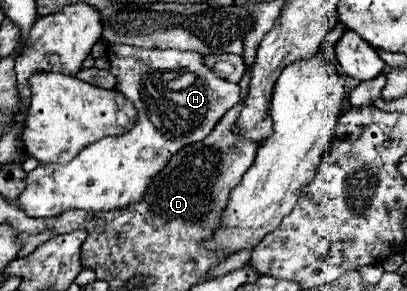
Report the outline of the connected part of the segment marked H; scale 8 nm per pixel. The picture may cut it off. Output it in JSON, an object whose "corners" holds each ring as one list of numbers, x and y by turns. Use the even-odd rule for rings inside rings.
{"corners":[[108,46,106,50,110,60,110,72,116,76,116,90,122,92,138,110,138,122,134,128,122,136,102,138,88,148,84,148,72,162,68,164,40,164,36,170,28,174,26,190,20,194,20,208,32,218,48,218,66,210,82,208,88,212,104,212,104,210,120,210,128,204,136,204,136,200,144,198,148,184,158,176,158,172,168,164,168,160,180,152,180,148,202,142,218,120,240,102,240,86,228,80,218,78,196,52,180,52,180,50,162,50,162,48,134,48,134,46]]}

